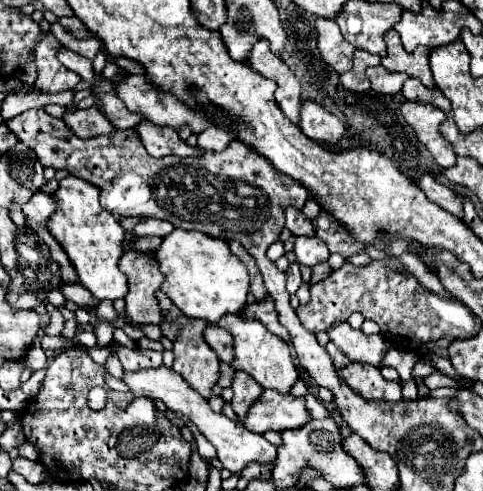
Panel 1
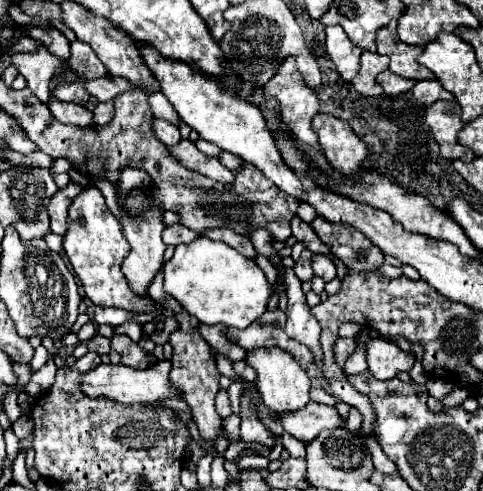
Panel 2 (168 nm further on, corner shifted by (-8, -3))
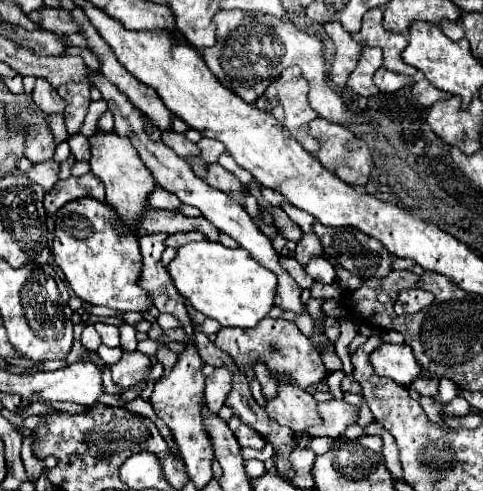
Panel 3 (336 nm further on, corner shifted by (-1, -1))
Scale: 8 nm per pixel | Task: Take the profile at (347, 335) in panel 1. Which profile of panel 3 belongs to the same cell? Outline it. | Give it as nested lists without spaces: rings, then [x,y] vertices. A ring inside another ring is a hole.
[[[383,344],[371,354],[371,364],[377,374],[387,376],[401,386],[409,386],[409,382],[425,374],[409,344]]]

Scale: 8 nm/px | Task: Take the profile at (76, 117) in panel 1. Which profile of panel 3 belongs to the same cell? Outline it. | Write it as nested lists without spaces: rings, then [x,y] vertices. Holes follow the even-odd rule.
[[[37,78],[35,80],[35,88],[31,92],[33,102],[45,112],[45,114],[57,114],[65,110],[65,100],[57,94],[55,88],[51,88],[51,84],[45,78]]]

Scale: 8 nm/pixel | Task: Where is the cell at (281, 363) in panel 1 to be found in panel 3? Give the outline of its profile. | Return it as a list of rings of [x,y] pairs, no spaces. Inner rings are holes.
[[[279,386],[277,398],[267,402],[265,410],[277,424],[291,428],[297,436],[321,424],[315,398],[305,390],[297,390],[297,386]]]

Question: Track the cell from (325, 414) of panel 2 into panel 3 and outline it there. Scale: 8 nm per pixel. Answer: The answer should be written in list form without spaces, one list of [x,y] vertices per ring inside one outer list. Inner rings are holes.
[[[345,400],[321,402],[319,410],[321,410],[323,424],[313,426],[313,430],[309,430],[309,434],[313,434],[313,436],[329,436],[329,438],[343,436],[345,428],[355,424],[359,418],[359,408]]]

